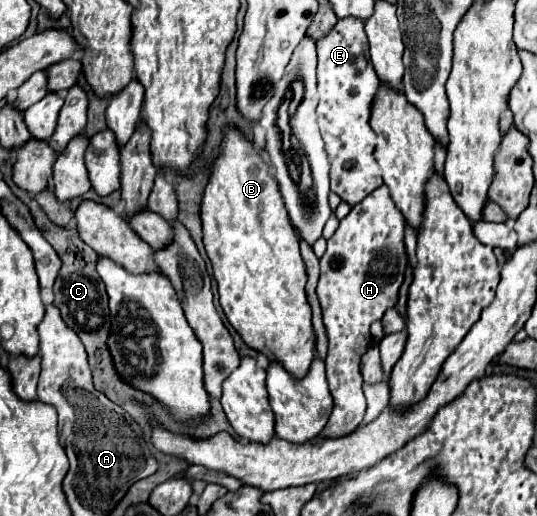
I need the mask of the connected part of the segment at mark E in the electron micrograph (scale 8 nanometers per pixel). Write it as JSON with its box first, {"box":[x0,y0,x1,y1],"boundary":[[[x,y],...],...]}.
{"box":[317,16,383,206],"boundary":[[[355,16],[339,18],[331,32],[317,40],[317,54],[317,124],[331,160],[331,190],[339,194],[341,200],[355,206],[383,184],[379,166],[373,158],[375,134],[369,126],[371,102],[379,80],[369,58],[369,42],[365,38],[363,20]]]}

